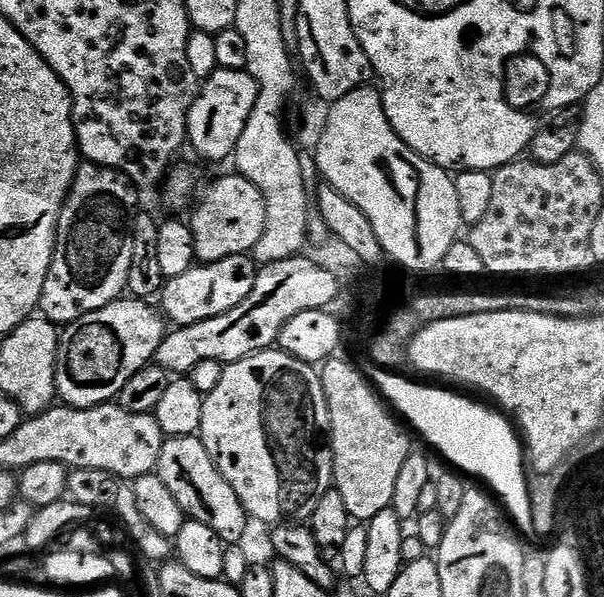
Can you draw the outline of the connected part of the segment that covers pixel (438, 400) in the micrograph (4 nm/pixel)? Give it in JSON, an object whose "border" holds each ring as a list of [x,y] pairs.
{"border":[[[379,367],[374,371],[376,372],[375,377],[373,376],[374,384],[396,410],[399,408],[407,416],[406,424],[412,430],[415,428],[445,460],[452,461],[456,465],[452,465],[456,470],[464,474],[472,473],[473,476],[488,481],[492,489],[490,492],[501,502],[514,528],[523,537],[528,535],[531,529],[530,513],[527,511],[527,497],[523,489],[523,479],[520,477],[525,449],[521,444],[520,434],[513,428],[512,422],[502,412],[479,417],[476,421],[467,421],[463,401],[457,394],[446,393],[443,389],[422,389],[421,386],[398,377],[398,372],[388,371],[386,368]]]}

